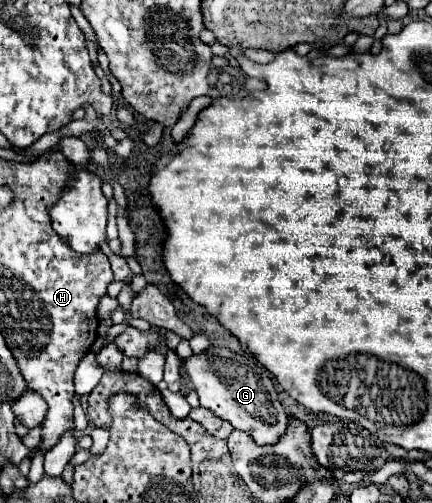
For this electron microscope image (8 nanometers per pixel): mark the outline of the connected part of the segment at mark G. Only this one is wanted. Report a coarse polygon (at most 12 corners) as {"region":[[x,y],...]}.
{"region":[[209,347],[183,361],[201,407],[275,445],[287,413],[267,373]]}

